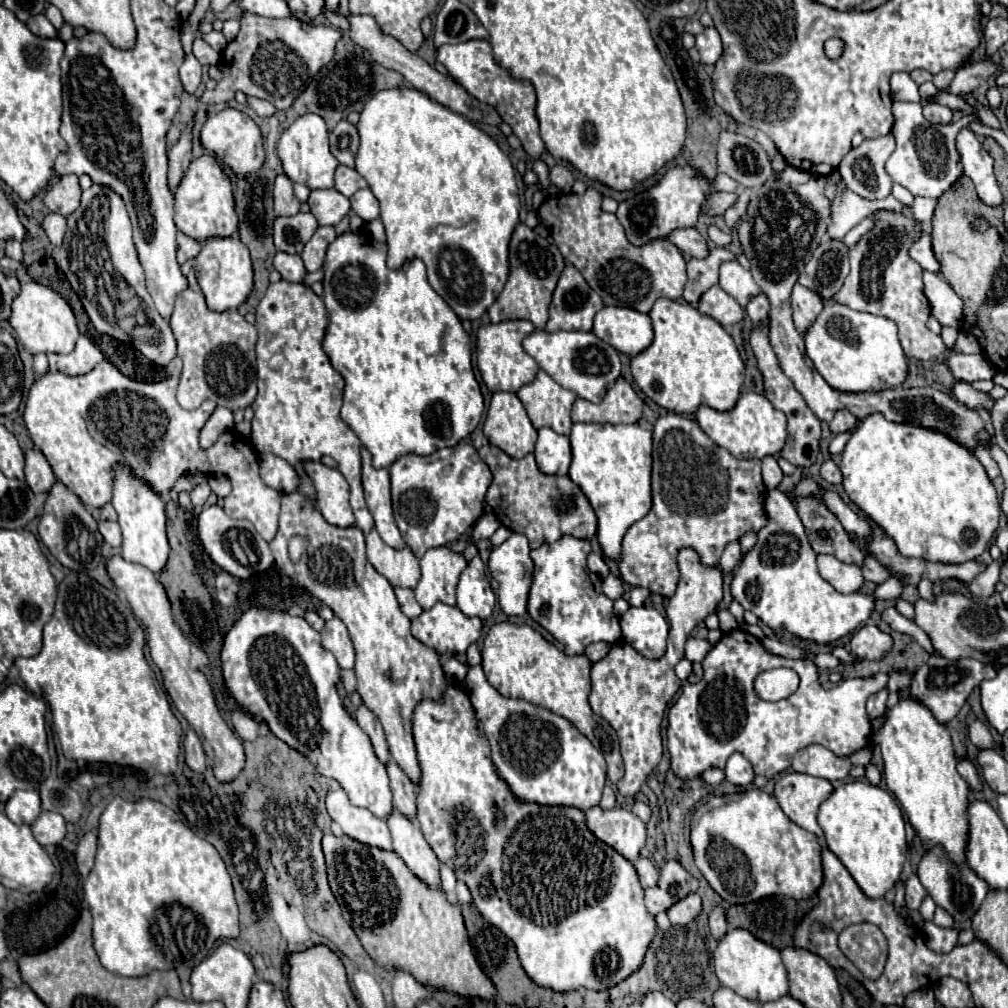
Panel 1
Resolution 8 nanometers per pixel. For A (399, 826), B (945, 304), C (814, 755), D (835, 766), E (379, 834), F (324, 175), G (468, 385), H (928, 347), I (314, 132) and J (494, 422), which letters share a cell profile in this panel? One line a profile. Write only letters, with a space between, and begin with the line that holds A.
A
B
C D
E
F I
G
H
J

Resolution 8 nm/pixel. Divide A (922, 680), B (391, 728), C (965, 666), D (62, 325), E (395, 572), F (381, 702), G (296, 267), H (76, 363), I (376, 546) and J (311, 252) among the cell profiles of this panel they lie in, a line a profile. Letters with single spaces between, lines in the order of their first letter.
A C
B F
D
E I
G
H
J

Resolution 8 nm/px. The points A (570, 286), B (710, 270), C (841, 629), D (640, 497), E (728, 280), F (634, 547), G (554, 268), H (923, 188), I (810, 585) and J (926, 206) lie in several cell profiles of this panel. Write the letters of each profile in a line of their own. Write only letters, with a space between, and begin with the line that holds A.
A
B
C I
D
E
F
G
H
J

